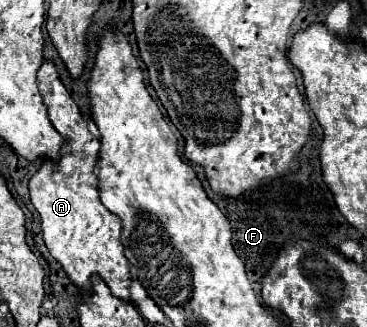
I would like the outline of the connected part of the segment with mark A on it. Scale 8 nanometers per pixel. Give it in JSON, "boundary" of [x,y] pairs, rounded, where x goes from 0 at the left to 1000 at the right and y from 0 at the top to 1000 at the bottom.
{"boundary":[[[117,190],[101,226],[106,281],[134,336],[134,367],[172,416],[166,483],[155,495],[123,489],[123,502],[90,532],[79,557],[84,618],[112,667],[117,734],[134,777],[183,832],[183,850],[226,887],[248,881],[248,844],[270,838],[297,875],[302,899],[324,917],[351,917],[357,832],[351,801],[330,752],[330,673],[308,661],[270,612],[270,550],[259,538],[259,502],[270,471],[270,428],[243,404],[210,318],[161,245],[155,208],[139,190]]]}

